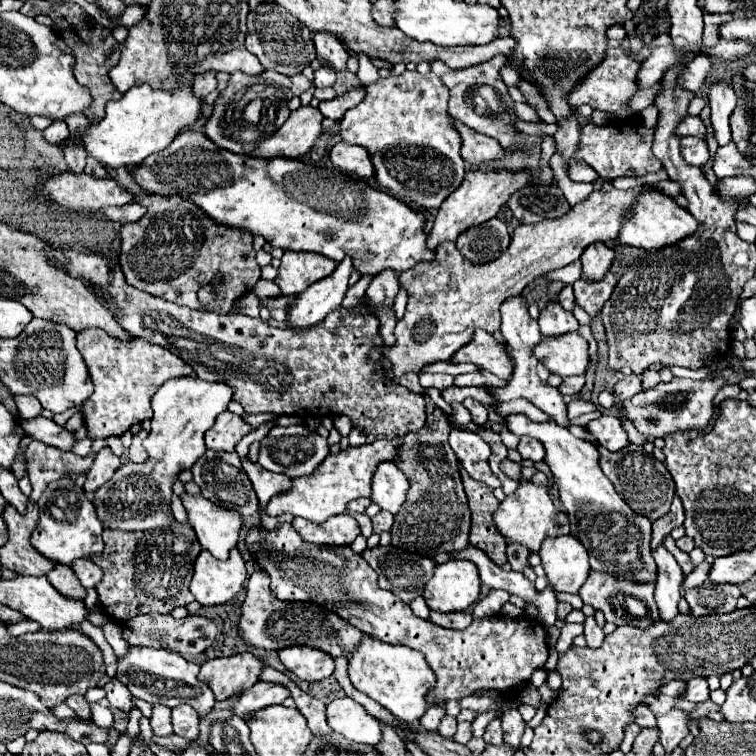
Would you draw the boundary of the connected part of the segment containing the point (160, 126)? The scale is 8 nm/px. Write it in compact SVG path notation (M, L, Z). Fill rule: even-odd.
M141 84L127 90L121 100L109 102L105 118L91 122L83 134L69 134L69 138L65 138L59 146L81 146L89 158L95 158L103 166L111 166L113 170L117 170L119 166L139 164L149 154L167 148L181 128L193 124L201 112L201 104L203 100L195 98L191 94L191 88L183 88L171 94Z

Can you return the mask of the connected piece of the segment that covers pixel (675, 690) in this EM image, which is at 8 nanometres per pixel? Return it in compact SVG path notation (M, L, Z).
M671 680L659 688L660 694L676 699L683 693L683 690L685 690L685 682L682 680Z

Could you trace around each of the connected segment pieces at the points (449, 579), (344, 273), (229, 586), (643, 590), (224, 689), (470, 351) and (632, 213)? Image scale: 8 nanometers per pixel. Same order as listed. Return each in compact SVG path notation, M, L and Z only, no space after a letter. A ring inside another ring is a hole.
M449 560L435 566L433 578L427 582L423 598L435 612L465 612L481 594L479 572L473 562Z
M343 258L331 276L315 282L309 290L301 292L293 308L289 310L289 324L295 328L315 326L329 312L341 308L343 298L349 290L349 276L353 272L351 258Z
M237 548L231 550L229 560L225 562L213 558L207 550L201 550L201 554L195 560L191 594L203 606L225 604L241 592L245 578L245 562Z
M591 572L587 582L579 588L579 596L585 604L591 604L595 610L603 610L605 620L613 622L613 624L633 624L635 628L647 628L651 624L655 624L659 620L657 614L657 606L653 600L653 584L637 584L637 582L627 582L627 580L617 580L611 574L605 572ZM629 600L639 602L643 606L643 614L635 616L633 612L629 612Z
M251 652L213 658L201 664L199 678L209 684L217 700L225 700L235 692L251 688L267 664Z
M475 330L471 342L467 346L461 346L453 354L451 362L453 364L471 362L471 364L481 366L483 370L493 372L499 378L509 378L513 370L509 354L505 352L505 344L493 334L487 334L483 330Z
M643 184L631 210L623 214L619 242L651 250L651 248L663 248L663 246L675 244L681 238L685 238L687 234L693 234L695 230L697 230L697 220L693 218L693 214L689 210L681 208L673 198L667 198L663 192L655 190L653 186Z

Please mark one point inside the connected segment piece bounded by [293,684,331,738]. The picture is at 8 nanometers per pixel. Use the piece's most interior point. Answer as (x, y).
(314, 710)

